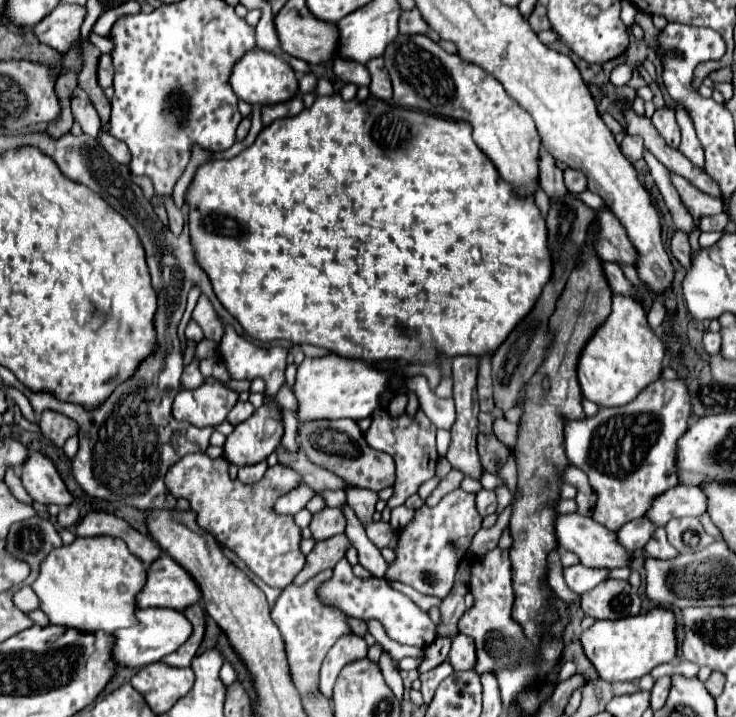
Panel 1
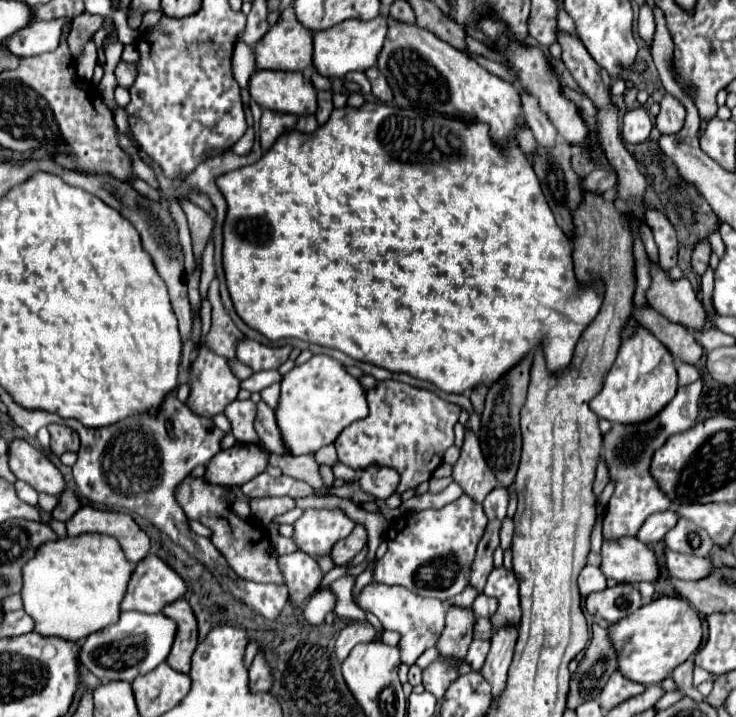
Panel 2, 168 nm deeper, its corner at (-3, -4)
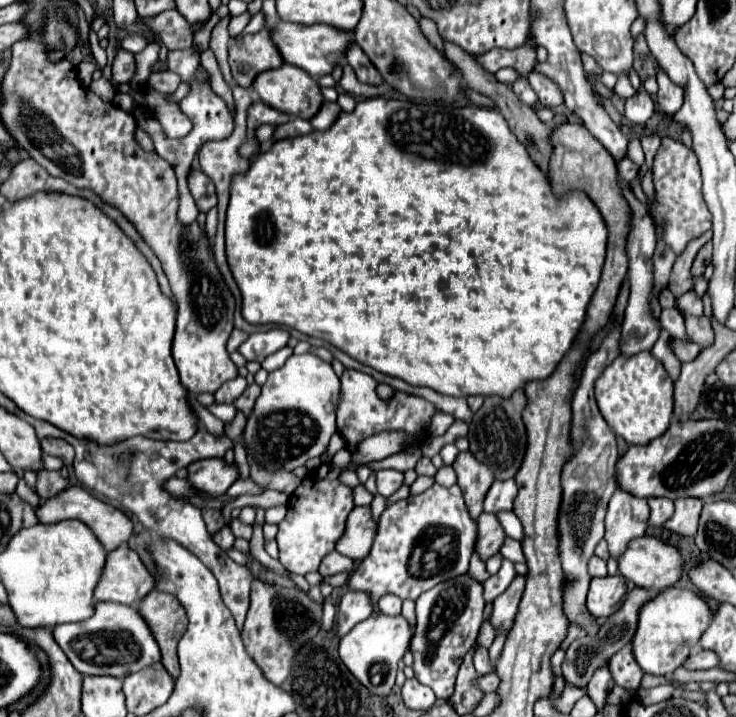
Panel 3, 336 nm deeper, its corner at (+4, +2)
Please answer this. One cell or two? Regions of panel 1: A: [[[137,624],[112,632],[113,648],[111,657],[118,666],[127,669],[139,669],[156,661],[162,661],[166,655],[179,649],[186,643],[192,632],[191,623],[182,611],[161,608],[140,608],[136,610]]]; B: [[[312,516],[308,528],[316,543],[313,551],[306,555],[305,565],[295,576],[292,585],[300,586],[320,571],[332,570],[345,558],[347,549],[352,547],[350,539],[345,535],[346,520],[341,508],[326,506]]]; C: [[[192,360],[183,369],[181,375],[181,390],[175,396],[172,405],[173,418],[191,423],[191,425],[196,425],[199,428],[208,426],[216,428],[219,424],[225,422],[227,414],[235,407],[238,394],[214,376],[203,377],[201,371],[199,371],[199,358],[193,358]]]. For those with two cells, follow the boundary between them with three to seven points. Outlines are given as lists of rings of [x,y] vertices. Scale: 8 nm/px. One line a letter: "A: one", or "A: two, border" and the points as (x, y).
A: one
B: two, border (344, 532), (330, 536), (316, 541)
C: two, border (205, 377), (194, 388), (181, 390)

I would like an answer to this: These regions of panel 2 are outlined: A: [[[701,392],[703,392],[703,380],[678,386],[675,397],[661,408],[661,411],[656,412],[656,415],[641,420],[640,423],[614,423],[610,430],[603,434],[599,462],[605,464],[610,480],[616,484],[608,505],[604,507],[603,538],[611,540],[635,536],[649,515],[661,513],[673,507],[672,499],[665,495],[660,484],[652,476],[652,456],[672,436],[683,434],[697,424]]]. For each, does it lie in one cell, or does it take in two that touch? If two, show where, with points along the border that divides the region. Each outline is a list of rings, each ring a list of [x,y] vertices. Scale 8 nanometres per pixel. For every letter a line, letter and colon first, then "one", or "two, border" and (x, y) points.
A: one

